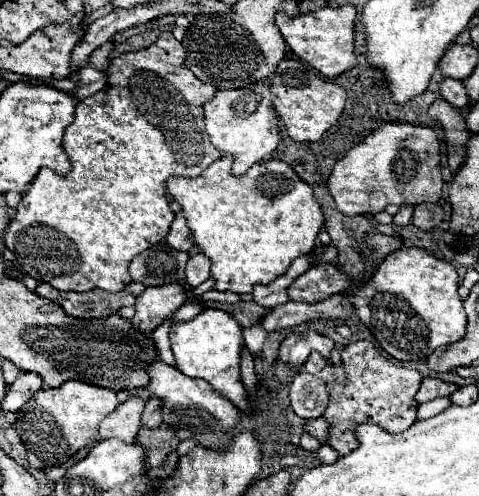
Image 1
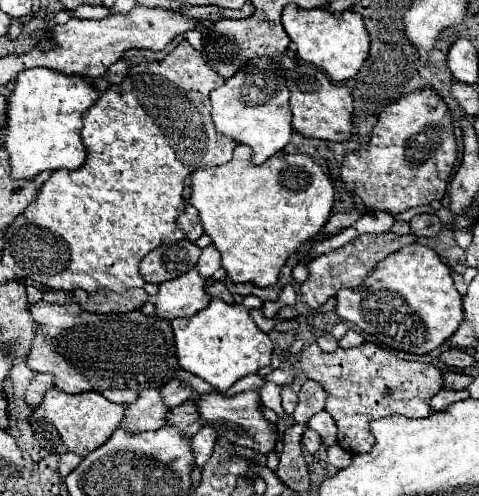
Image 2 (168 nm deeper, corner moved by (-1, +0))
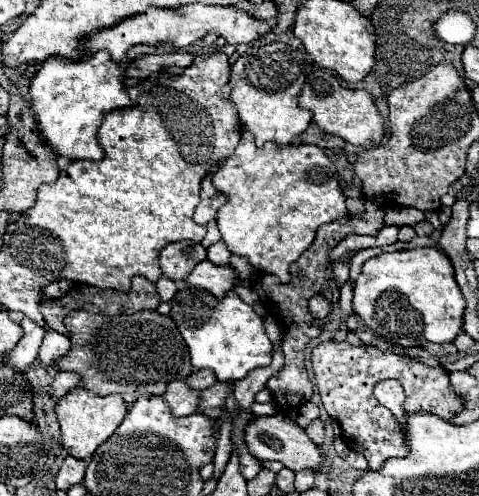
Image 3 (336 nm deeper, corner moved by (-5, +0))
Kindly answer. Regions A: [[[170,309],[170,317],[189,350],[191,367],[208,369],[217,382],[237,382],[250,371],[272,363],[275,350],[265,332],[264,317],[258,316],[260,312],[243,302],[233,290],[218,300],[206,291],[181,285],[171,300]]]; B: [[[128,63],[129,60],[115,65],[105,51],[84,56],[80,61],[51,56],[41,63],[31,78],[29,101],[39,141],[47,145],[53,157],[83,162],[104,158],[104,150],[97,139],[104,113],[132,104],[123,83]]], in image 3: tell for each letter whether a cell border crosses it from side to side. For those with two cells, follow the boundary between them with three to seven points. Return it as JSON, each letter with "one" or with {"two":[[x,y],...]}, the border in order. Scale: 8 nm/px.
{"A":"one","B":"one"}

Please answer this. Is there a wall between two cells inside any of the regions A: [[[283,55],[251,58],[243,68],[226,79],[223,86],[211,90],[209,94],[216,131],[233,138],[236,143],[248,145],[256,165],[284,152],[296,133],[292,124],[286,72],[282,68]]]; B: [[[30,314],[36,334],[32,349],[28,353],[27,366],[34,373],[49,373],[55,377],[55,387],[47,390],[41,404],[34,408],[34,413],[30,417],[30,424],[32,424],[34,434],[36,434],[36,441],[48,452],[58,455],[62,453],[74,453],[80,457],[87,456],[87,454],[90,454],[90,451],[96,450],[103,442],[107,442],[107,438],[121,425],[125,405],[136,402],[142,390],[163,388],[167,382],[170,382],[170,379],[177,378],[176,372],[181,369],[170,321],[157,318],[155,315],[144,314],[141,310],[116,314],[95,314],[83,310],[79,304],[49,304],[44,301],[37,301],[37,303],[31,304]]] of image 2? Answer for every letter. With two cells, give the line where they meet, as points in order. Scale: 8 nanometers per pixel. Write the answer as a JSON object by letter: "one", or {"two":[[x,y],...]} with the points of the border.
{"A":"one","B":{"two":[[55,387],[72,394],[84,391],[97,391],[113,403],[124,405]]}}

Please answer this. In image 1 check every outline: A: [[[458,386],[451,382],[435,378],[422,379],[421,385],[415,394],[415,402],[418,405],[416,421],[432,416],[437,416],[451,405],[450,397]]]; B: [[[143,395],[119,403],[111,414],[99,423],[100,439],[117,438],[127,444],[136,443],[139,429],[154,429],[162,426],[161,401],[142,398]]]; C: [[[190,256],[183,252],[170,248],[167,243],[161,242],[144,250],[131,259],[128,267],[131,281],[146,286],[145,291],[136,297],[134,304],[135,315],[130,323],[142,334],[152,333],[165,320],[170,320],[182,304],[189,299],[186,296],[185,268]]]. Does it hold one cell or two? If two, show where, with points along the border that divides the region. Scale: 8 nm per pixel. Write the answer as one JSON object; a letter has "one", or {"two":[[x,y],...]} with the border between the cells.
{"A":{"two":[[449,397],[434,397],[418,405]]},"B":{"two":[[147,399],[140,413],[140,428]]},"C":{"two":[[184,284],[170,282],[147,287]]}}

